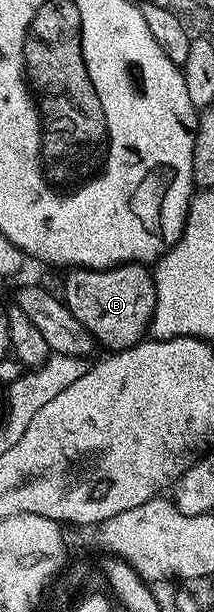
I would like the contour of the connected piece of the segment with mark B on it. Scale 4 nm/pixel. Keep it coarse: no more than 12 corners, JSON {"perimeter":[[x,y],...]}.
{"perimeter":[[143,263],[78,267],[62,298],[109,352],[149,334],[156,280]]}

